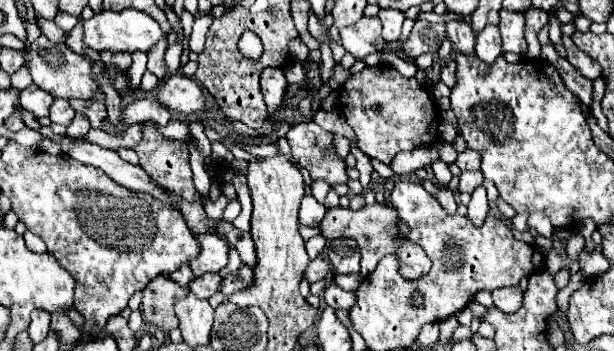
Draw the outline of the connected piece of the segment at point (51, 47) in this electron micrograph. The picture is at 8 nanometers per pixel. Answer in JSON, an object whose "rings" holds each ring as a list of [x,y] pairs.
{"rings":[[[40,36],[32,42],[30,48],[24,50],[24,66],[28,68],[32,80],[36,86],[42,90],[50,92],[56,98],[90,98],[92,92],[100,92],[94,76],[90,74],[92,70],[92,60],[86,56],[80,56],[72,52],[66,44],[54,44],[46,36]]]}

